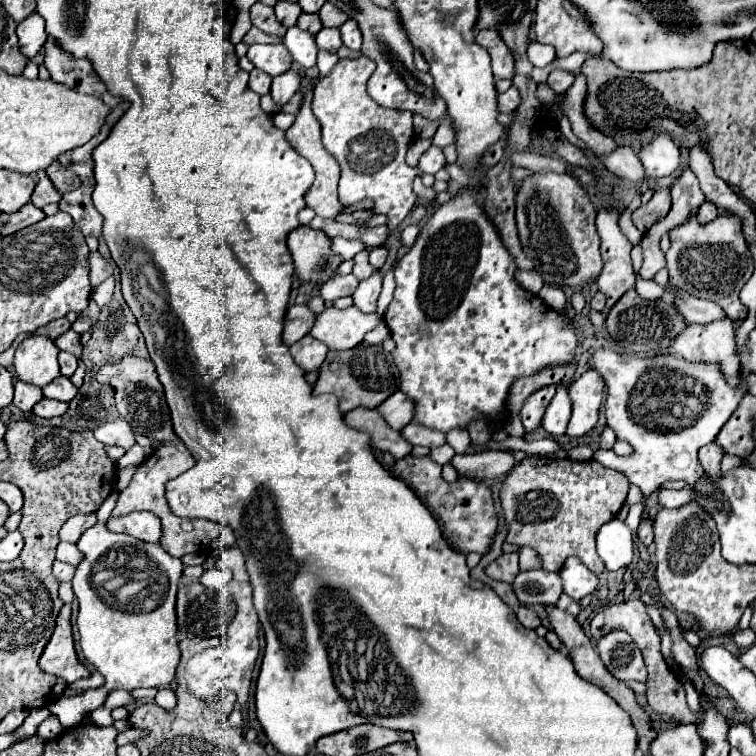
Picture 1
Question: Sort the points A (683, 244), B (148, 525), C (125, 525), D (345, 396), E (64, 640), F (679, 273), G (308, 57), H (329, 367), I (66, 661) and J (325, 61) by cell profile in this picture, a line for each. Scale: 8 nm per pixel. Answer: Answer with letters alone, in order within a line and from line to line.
A F
B C
D H
E I
G
J

